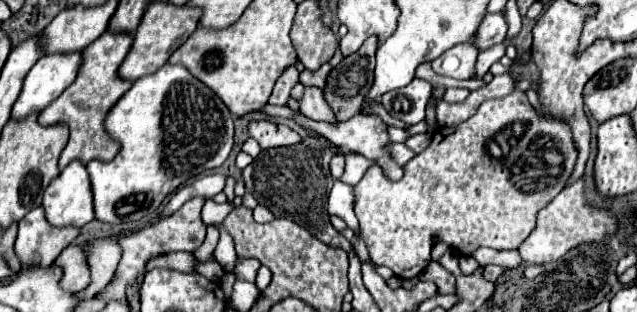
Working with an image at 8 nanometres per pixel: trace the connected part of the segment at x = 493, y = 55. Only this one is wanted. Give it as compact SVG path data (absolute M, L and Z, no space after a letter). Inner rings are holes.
M496 44L492 50L488 48L486 52L480 52L480 54L478 54L478 60L476 60L476 68L474 68L472 80L484 78L484 74L488 72L488 68L490 68L494 62L498 62L502 56L504 56L504 44Z

